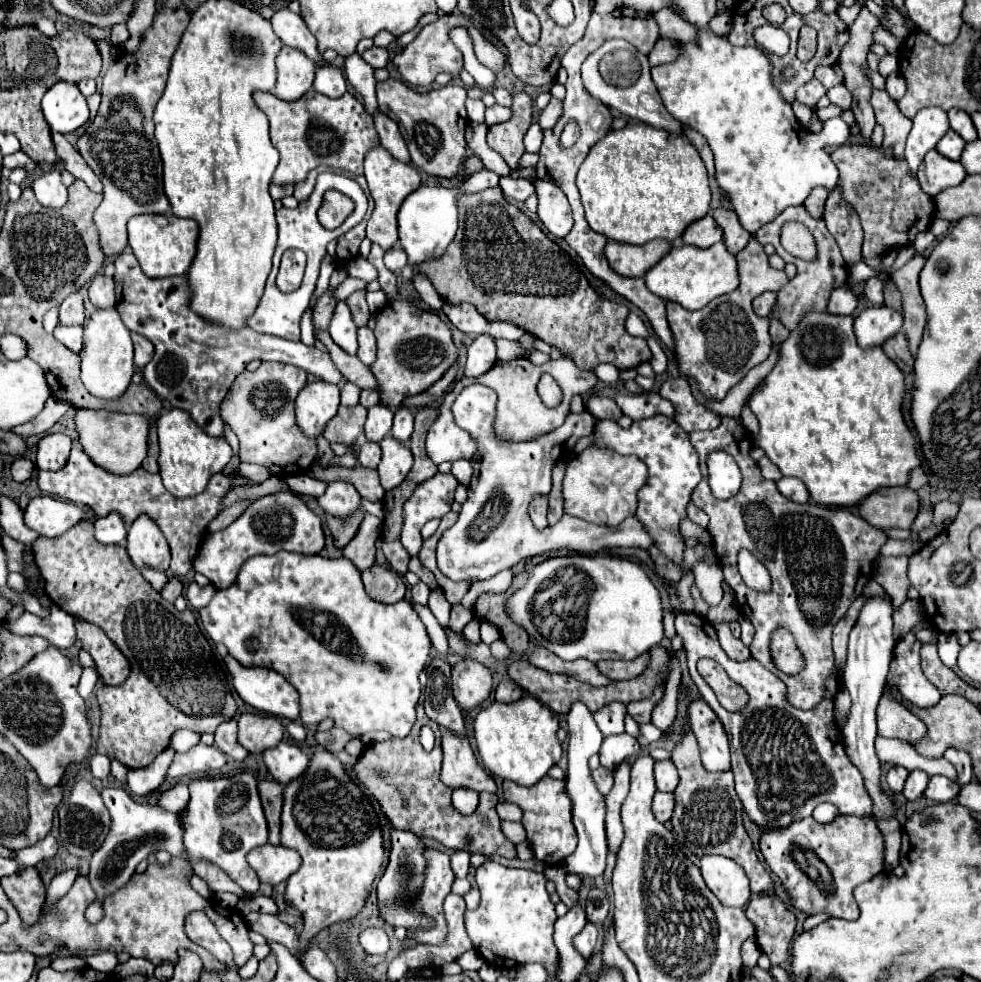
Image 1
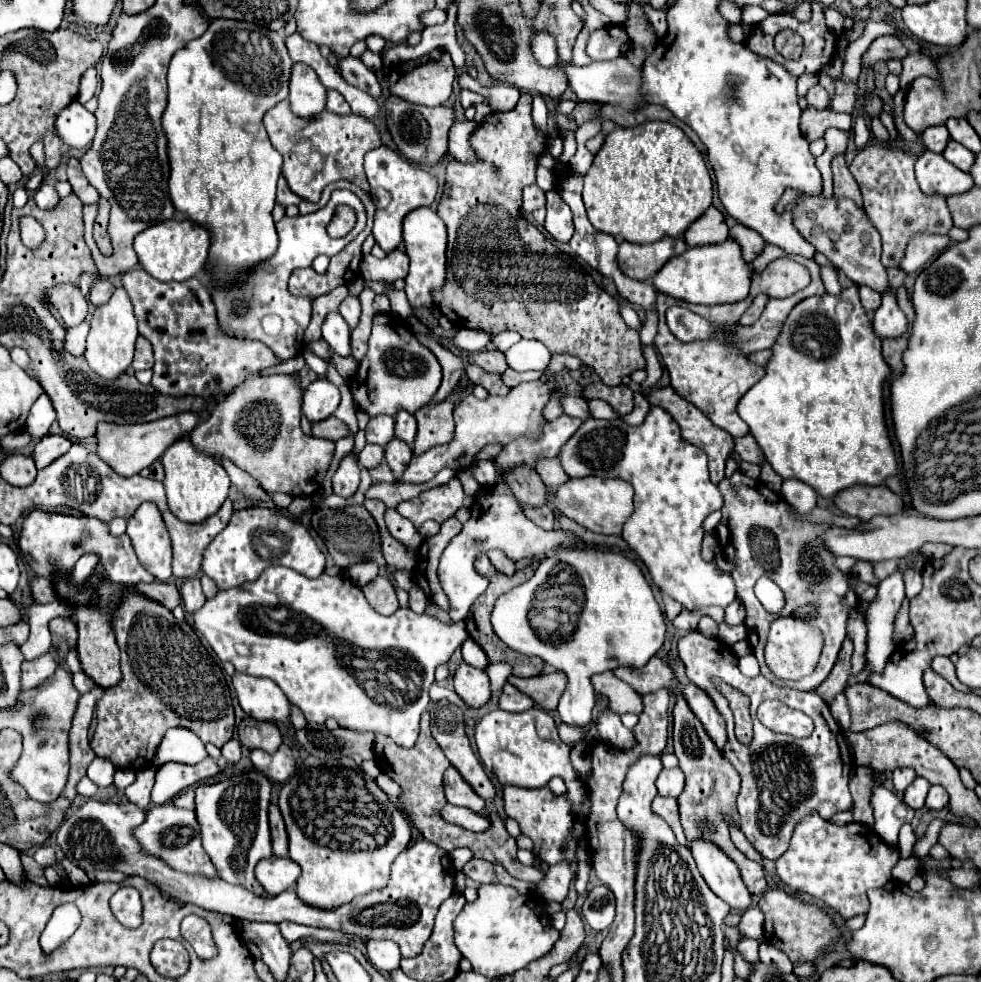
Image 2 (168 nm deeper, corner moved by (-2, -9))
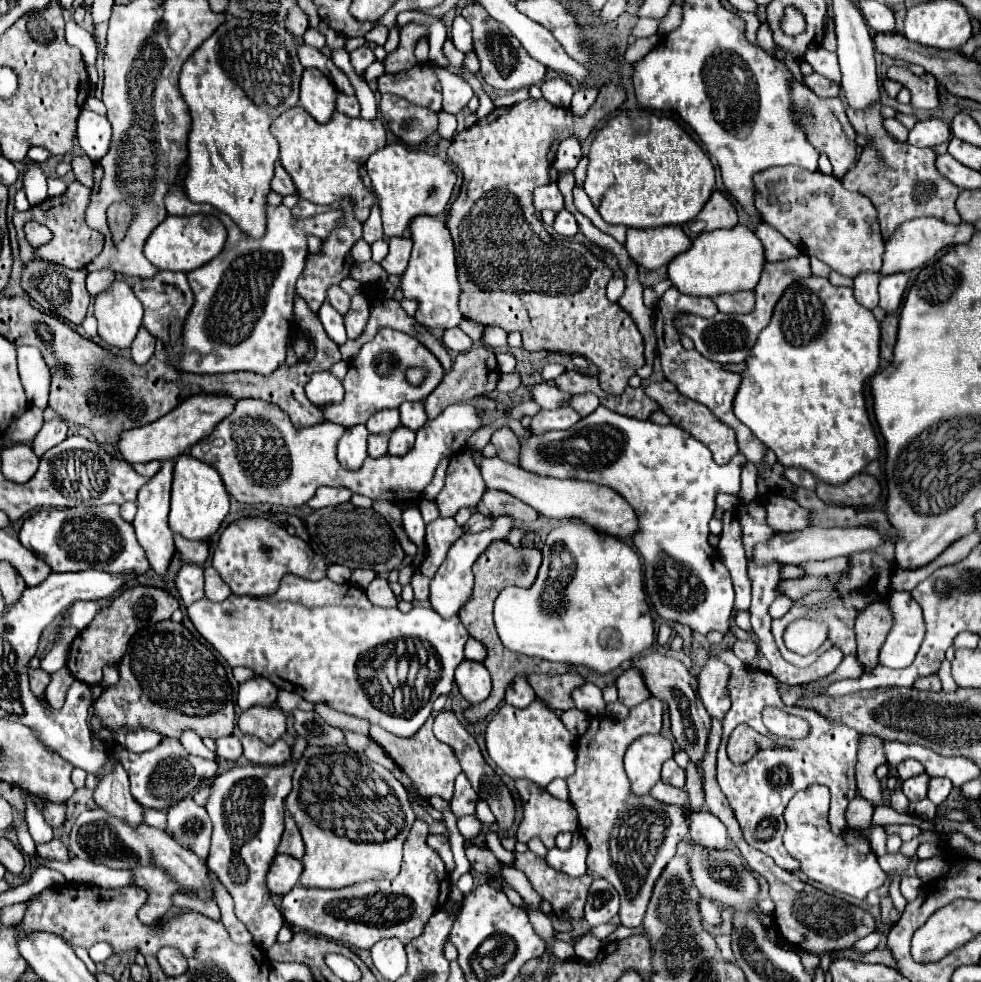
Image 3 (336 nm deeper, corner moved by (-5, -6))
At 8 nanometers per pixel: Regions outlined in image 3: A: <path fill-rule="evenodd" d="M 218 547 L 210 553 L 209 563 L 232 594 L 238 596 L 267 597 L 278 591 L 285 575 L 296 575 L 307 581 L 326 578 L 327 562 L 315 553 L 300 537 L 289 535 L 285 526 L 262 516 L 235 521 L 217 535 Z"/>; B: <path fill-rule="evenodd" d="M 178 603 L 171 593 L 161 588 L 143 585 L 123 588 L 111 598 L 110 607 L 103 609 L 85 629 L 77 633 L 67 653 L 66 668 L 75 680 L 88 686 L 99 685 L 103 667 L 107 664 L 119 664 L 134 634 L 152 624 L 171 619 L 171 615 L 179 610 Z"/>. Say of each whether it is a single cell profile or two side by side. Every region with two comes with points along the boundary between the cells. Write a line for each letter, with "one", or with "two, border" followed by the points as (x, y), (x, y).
A: one
B: one

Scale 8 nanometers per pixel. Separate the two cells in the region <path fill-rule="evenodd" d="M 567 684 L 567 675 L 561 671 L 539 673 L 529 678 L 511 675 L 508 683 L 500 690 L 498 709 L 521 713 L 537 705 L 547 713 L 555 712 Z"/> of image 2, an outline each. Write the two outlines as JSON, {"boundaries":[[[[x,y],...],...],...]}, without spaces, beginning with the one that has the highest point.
{"boundaries":[[[[554,671],[552,674],[539,673],[529,678],[511,675],[508,683],[518,688],[523,694],[527,694],[534,705],[548,713],[558,710],[559,699],[565,692],[568,678],[564,672]]],[[[506,683],[500,690],[498,709],[506,710],[506,712],[521,713],[530,710],[534,706],[534,702],[518,688]]]]}

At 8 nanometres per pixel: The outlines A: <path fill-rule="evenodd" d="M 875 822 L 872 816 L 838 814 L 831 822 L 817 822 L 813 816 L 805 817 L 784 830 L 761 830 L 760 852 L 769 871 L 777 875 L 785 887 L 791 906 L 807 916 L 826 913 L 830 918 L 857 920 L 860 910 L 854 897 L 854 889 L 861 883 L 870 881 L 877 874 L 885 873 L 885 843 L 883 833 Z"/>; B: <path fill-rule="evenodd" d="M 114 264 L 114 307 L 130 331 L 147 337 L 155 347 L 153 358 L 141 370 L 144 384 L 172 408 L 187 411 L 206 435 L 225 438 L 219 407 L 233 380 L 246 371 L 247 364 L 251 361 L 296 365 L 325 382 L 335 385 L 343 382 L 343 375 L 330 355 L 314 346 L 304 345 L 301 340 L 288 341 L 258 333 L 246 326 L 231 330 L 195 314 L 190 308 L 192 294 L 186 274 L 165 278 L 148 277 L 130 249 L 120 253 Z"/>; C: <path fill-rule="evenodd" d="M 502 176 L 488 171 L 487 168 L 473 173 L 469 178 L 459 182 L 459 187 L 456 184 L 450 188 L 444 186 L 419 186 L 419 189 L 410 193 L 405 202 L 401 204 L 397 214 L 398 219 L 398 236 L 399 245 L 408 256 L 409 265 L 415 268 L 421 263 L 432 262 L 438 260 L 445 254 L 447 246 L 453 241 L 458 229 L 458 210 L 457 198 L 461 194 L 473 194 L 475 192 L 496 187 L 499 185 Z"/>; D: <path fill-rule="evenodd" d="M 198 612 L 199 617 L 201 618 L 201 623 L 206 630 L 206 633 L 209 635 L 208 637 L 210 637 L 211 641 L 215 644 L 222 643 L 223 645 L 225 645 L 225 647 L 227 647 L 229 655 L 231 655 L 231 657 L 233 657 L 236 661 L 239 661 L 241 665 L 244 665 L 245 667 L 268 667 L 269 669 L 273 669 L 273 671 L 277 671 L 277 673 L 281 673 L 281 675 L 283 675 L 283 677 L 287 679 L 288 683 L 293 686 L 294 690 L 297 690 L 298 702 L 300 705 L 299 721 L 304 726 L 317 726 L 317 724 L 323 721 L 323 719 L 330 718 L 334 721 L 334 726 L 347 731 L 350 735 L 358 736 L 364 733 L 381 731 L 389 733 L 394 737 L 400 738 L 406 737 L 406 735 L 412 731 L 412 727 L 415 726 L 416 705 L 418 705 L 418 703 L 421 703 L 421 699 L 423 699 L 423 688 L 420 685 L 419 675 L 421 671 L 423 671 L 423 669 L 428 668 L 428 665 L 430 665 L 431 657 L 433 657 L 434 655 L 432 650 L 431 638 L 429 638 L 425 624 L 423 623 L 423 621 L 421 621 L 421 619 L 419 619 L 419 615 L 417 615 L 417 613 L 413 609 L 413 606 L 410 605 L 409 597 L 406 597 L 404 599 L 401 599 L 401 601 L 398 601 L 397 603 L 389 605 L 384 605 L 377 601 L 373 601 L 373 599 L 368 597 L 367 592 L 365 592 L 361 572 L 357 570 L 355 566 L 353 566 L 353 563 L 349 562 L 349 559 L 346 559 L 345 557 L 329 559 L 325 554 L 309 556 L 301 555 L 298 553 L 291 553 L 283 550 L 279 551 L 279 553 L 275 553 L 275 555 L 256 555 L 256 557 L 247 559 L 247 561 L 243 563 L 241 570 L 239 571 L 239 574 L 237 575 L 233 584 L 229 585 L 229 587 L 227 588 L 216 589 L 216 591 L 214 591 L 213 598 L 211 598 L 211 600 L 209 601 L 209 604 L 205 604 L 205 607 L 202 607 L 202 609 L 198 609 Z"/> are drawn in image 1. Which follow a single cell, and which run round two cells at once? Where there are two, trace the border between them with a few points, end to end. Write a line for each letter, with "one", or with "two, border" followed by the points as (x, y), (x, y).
A: one
B: one
C: one
D: one

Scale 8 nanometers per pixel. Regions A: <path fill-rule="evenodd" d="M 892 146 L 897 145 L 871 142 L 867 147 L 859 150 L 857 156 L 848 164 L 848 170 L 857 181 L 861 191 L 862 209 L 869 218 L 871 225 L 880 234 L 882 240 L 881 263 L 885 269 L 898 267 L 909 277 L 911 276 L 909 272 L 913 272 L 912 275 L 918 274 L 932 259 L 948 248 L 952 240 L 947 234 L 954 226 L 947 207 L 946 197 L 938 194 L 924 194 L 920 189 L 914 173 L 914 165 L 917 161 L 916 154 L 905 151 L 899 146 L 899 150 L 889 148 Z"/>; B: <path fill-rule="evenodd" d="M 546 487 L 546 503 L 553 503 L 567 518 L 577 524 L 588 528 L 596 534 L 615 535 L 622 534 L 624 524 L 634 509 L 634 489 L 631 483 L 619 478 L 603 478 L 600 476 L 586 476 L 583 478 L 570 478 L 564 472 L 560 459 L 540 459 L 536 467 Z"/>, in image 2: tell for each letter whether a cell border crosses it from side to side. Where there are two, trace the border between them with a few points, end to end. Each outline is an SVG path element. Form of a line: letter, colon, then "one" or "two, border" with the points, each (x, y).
A: two, border (946, 235), (919, 232), (907, 243), (898, 266)
B: two, border (570, 478), (553, 494), (547, 493)

